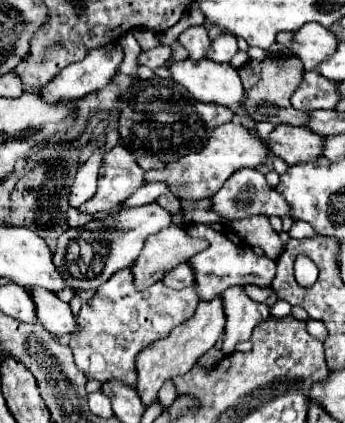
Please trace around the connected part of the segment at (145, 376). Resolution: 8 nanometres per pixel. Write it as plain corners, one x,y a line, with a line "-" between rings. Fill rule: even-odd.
215,297
209,303
201,301
191,319
187,319
183,325
175,327
175,331
171,331
165,339
159,339
159,341
155,341
155,345
143,349
143,353
139,353
139,357
137,357
139,377
137,377
137,385
135,385
135,391
139,391
143,405
149,407
149,405
157,403
159,389
163,387
163,383
171,377
185,375
197,363
197,359
215,345
215,341
223,333
223,327
225,327
225,313
223,313
223,305
221,305
221,297

